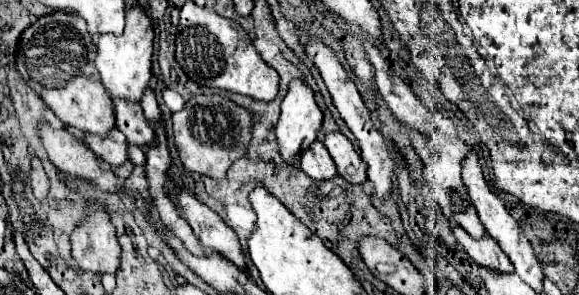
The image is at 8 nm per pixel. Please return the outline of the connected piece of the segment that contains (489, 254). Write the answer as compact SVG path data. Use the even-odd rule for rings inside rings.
M452 225L452 233L456 241L464 247L464 251L482 267L490 267L496 271L506 271L512 273L514 267L508 259L508 255L500 249L494 237L484 235L482 239L474 239L468 231L464 231L460 225Z

